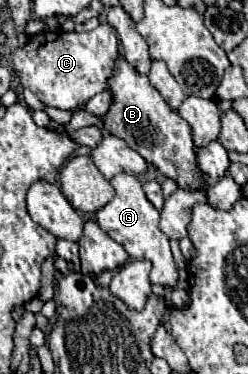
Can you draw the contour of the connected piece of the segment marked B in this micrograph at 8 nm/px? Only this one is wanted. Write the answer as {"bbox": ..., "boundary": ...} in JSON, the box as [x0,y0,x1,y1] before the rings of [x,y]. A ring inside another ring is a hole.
{"bbox":[103,57,203,189],"boundary":[[[119,57],[115,61],[115,69],[109,77],[107,89],[111,91],[111,107],[103,117],[103,127],[111,135],[123,139],[147,163],[155,165],[165,177],[175,179],[181,189],[199,189],[203,179],[195,163],[191,127],[187,127],[187,121],[167,105],[161,93],[149,83],[147,75],[141,75],[133,65]]]}

